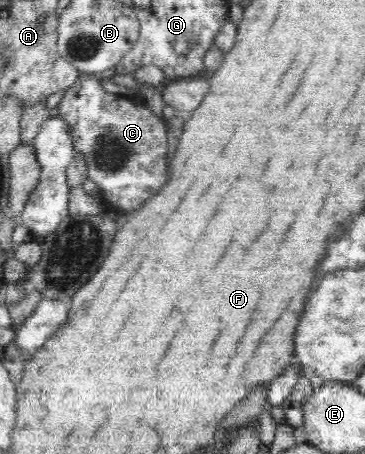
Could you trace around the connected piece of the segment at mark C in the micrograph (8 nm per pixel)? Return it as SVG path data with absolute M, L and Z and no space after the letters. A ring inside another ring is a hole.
M81 75L70 86L59 102L58 116L70 125L74 137L74 152L85 159L87 176L99 187L97 199L107 203L115 212L131 214L151 198L167 182L167 129L166 123L143 104L135 104L126 97L120 97L103 89L103 82L94 75Z

